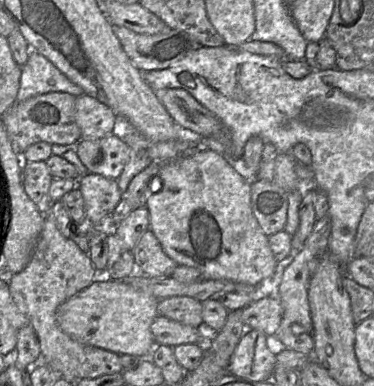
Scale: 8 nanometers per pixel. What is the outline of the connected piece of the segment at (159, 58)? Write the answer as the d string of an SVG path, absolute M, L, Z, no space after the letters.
M112 25L112 30L133 65L143 73L167 69L185 58L189 53L201 47L201 45L186 32L172 28L167 32L155 35L139 34L126 27L117 25Z

